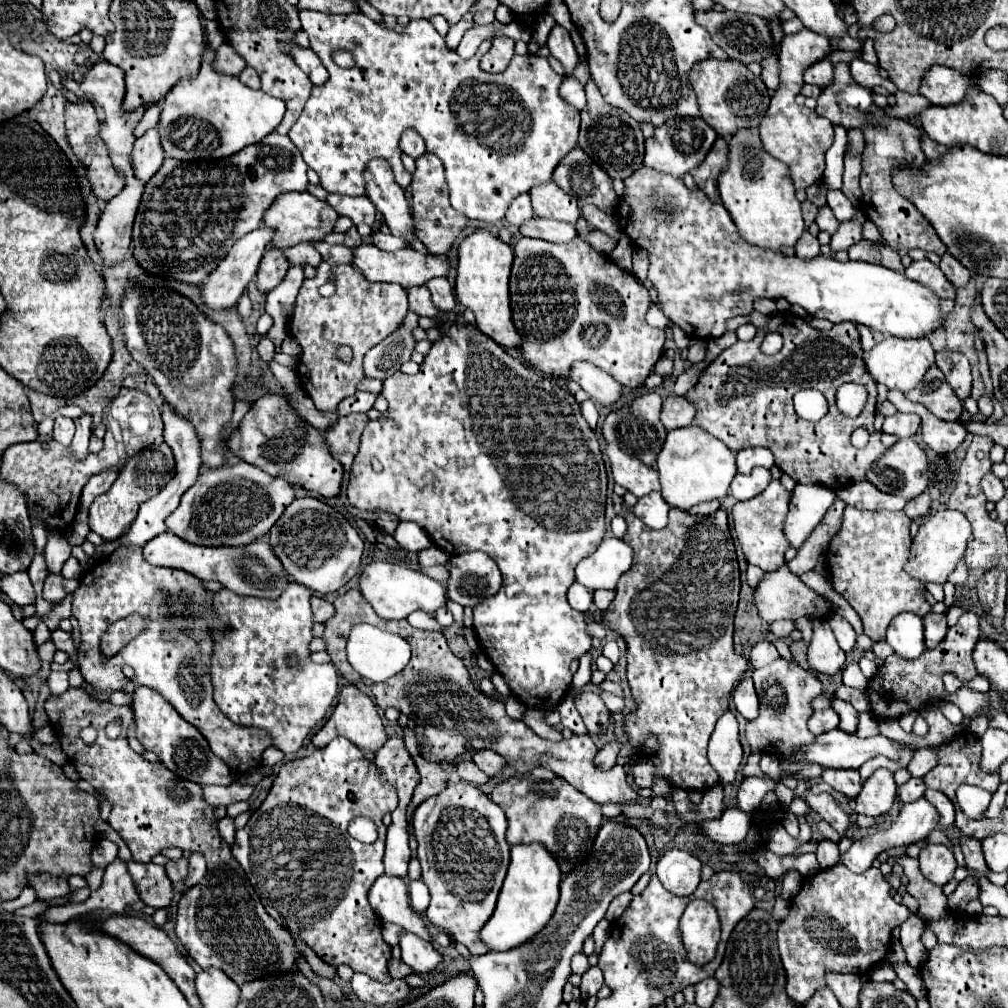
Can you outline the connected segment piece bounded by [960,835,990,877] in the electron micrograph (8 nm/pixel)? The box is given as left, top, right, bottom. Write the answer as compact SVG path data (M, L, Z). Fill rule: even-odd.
M960 835L960 847L962 847L964 859L966 859L966 869L968 869L968 871L978 873L980 877L988 877L990 869L988 869L986 861L984 861L984 853L982 853L980 841Z

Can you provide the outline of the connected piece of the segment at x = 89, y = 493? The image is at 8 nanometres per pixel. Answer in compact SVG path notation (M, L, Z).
M110 469L108 473L98 473L98 475L90 477L90 481L82 489L82 497L80 497L80 509L82 511L88 511L90 505L92 505L92 501L94 501L94 497L106 493L112 487L112 483L118 477L118 471L120 469Z

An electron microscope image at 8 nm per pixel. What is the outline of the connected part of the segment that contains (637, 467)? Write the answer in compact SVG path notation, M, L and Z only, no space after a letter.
M608 445L606 455L612 465L614 481L618 485L626 487L636 497L644 497L646 493L660 489L658 471L642 465L642 461L638 461L634 457L628 457L626 453L622 453L618 449L618 445Z

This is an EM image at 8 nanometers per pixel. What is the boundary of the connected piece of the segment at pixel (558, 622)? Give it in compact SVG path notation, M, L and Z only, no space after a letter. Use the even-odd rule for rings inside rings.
M440 321L444 337L432 343L432 349L424 357L424 363L420 365L420 371L416 375L392 375L384 381L382 397L388 401L388 413L382 421L370 421L368 427L362 433L360 451L352 465L350 485L348 485L348 501L360 511L386 511L396 515L400 521L414 521L418 523L432 539L432 543L440 549L444 549L448 555L456 553L468 553L468 551L482 551L490 555L504 577L504 587L490 597L488 601L482 601L478 607L474 607L474 631L478 635L480 649L484 655L492 661L494 669L504 677L510 691L530 709L550 711L560 705L560 701L566 697L566 691L572 683L570 663L572 659L578 659L582 653L592 649L592 637L586 631L586 615L570 609L566 601L566 591L574 583L574 567L580 559L594 553L604 537L604 507L606 507L606 467L600 453L600 443L594 435L594 431L588 427L586 419L580 413L580 407L572 393L562 389L554 383L554 379L544 377L542 373L534 371L532 367L524 365L520 359L510 357L498 343L494 343L490 337L480 333L478 329L468 329L462 325L456 325L454 321ZM570 523L584 523L582 531L568 531Z

